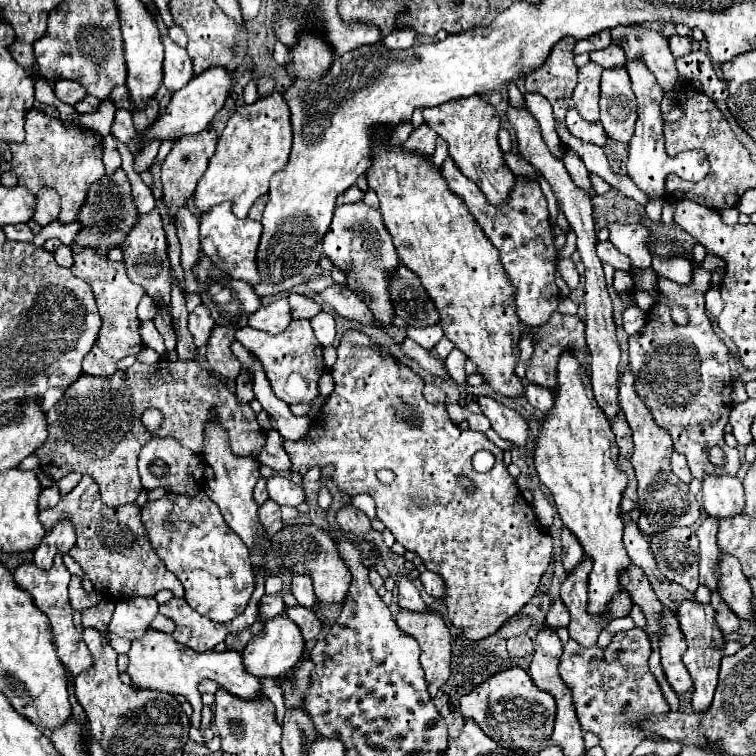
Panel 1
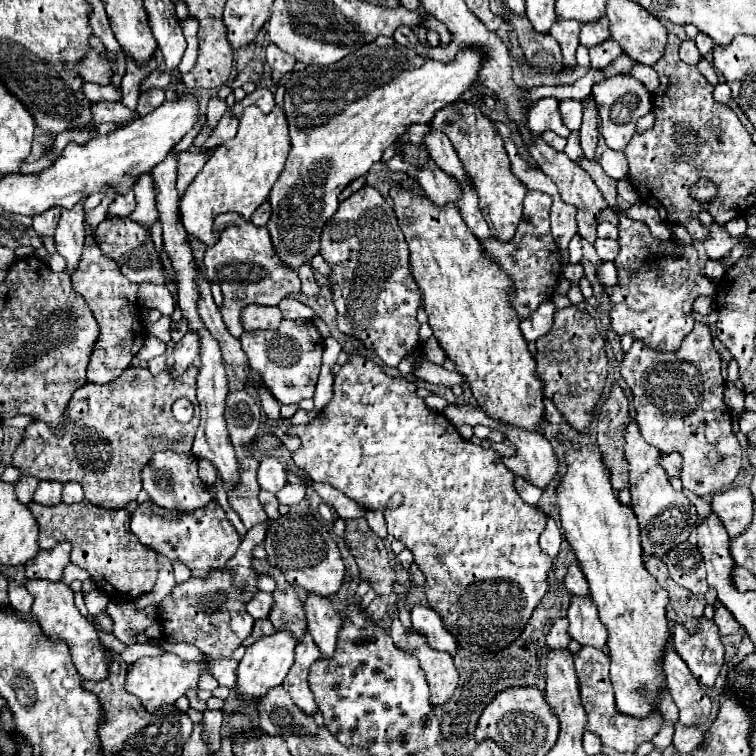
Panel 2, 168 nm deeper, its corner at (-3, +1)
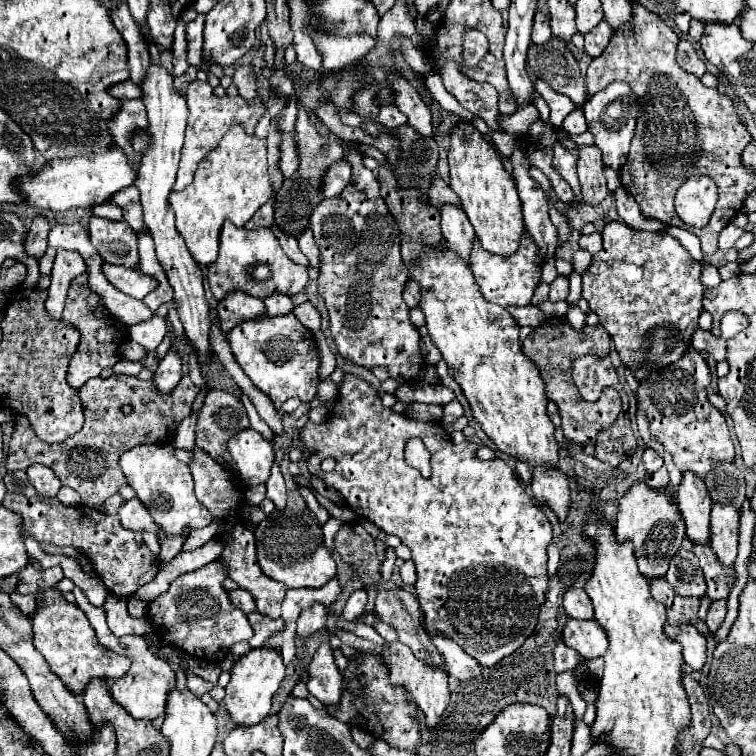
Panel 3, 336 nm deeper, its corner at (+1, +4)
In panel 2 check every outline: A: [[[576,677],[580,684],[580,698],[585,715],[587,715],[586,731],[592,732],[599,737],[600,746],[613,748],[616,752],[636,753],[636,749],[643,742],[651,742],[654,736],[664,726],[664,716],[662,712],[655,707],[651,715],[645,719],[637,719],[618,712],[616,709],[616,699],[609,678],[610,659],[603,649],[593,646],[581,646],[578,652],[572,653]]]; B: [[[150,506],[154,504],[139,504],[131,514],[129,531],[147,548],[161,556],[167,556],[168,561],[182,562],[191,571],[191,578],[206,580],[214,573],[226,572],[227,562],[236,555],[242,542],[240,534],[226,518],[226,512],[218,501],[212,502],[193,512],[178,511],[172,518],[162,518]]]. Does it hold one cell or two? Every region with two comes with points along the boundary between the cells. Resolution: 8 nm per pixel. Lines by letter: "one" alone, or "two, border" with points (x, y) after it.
A: one
B: one

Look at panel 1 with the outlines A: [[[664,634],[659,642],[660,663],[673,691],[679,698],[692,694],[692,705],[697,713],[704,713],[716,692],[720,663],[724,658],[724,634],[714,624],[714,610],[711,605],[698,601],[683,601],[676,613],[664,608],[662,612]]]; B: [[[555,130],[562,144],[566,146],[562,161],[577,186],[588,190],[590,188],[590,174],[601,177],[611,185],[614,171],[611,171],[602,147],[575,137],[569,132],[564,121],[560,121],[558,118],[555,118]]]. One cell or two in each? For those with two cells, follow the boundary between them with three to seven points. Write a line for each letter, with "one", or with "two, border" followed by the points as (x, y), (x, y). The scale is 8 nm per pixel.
A: two, border (676, 613), (678, 628), (685, 641), (681, 660), (691, 677), (691, 692)
B: two, border (566, 148), (572, 148), (579, 155), (590, 173)

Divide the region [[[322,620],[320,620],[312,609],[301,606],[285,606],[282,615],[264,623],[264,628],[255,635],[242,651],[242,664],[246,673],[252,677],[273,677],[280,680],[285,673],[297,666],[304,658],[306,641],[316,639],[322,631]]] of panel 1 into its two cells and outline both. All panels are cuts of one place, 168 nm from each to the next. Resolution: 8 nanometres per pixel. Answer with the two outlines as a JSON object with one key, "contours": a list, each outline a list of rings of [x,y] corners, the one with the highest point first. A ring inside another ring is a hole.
{"contours":[[[[285,606],[283,614],[297,625],[305,641],[315,640],[322,631],[322,620],[312,609],[301,606]]],[[[284,614],[264,623],[264,628],[255,635],[242,651],[242,664],[246,673],[252,677],[273,677],[280,680],[285,673],[297,666],[304,658],[306,641],[303,639],[300,629]]]]}

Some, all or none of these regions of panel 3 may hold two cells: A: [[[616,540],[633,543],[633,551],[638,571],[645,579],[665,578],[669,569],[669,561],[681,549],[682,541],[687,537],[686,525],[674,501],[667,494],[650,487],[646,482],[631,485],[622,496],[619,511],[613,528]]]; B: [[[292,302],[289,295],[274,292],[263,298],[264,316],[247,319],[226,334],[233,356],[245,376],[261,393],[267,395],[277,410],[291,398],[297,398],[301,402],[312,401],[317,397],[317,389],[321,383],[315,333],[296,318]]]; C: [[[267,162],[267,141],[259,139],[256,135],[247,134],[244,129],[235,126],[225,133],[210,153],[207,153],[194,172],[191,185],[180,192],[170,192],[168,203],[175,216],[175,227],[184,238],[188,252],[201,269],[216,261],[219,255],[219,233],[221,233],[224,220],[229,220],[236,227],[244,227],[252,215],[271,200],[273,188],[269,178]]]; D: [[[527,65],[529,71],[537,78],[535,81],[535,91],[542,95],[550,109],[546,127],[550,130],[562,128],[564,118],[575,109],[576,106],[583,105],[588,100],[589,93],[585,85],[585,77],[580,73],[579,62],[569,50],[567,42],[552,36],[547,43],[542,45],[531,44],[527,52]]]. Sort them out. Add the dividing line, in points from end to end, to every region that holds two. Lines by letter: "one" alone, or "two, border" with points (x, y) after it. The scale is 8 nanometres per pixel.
A: one
B: two, border (292, 312), (285, 312), (274, 316), (265, 314)
C: one
D: two, border (537, 79), (541, 78), (561, 94), (566, 94), (577, 105)

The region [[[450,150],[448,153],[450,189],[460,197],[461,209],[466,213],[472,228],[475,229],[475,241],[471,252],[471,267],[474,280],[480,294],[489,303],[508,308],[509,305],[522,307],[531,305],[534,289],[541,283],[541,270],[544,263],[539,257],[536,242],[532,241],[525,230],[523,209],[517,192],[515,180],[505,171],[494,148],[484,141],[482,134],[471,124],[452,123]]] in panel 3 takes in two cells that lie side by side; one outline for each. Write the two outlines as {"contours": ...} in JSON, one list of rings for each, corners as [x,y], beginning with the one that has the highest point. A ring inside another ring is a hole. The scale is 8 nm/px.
{"contours":[[[[466,122],[452,123],[452,125],[447,159],[450,170],[450,189],[460,197],[461,209],[466,213],[472,228],[475,229],[475,239],[478,239],[480,246],[490,253],[509,257],[519,249],[520,240],[525,230],[523,209],[515,180],[505,171],[494,148],[484,141],[482,134],[473,125]]],[[[524,230],[519,249],[509,257],[485,251],[480,246],[478,239],[475,239],[469,266],[484,300],[500,307],[508,308],[509,305],[517,305],[517,307],[531,305],[534,289],[539,285],[538,283],[541,283],[540,274],[543,263],[544,260],[539,257],[539,249],[536,246],[536,242],[532,241],[530,235]]]]}

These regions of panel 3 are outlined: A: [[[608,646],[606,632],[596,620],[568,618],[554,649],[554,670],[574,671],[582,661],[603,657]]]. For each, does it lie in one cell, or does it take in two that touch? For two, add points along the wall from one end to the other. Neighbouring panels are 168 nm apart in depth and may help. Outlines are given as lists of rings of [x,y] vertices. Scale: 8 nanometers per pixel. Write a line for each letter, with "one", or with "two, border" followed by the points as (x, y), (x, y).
A: two, border (561, 640), (573, 648), (582, 660)

